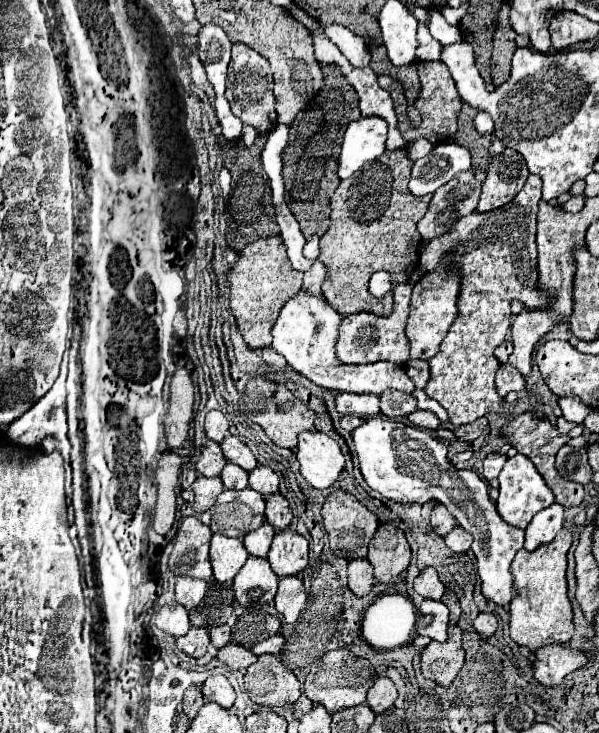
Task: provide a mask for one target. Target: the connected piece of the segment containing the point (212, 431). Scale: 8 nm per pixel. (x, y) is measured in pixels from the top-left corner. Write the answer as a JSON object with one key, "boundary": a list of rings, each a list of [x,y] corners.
{"boundary":[[[208,411],[206,413],[206,423],[204,423],[204,431],[208,435],[208,439],[220,443],[226,435],[228,435],[228,419],[224,413],[220,411]]]}

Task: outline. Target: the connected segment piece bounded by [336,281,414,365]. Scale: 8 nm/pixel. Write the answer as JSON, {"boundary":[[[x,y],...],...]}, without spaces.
{"boundary":[[[406,281],[392,289],[394,293],[394,307],[392,313],[386,317],[378,317],[374,313],[354,313],[342,319],[336,351],[338,359],[348,365],[362,365],[362,363],[376,363],[376,361],[392,361],[396,365],[404,365],[408,361],[408,343],[406,343],[406,319],[410,311],[410,295],[412,283]]]}

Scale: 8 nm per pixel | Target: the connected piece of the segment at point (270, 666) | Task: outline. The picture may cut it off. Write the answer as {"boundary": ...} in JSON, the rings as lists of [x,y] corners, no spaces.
{"boundary":[[[268,653],[260,655],[258,661],[246,669],[244,685],[246,685],[250,699],[258,705],[264,705],[264,707],[284,707],[284,705],[296,703],[300,697],[300,681],[296,679],[296,675],[284,667],[280,657],[268,655]]]}

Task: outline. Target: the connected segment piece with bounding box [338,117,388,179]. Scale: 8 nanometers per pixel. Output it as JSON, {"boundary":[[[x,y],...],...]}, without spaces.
{"boundary":[[[376,117],[350,123],[338,157],[338,177],[348,179],[356,173],[366,163],[366,155],[374,155],[374,141],[382,141],[382,133],[386,131],[386,121]]]}

